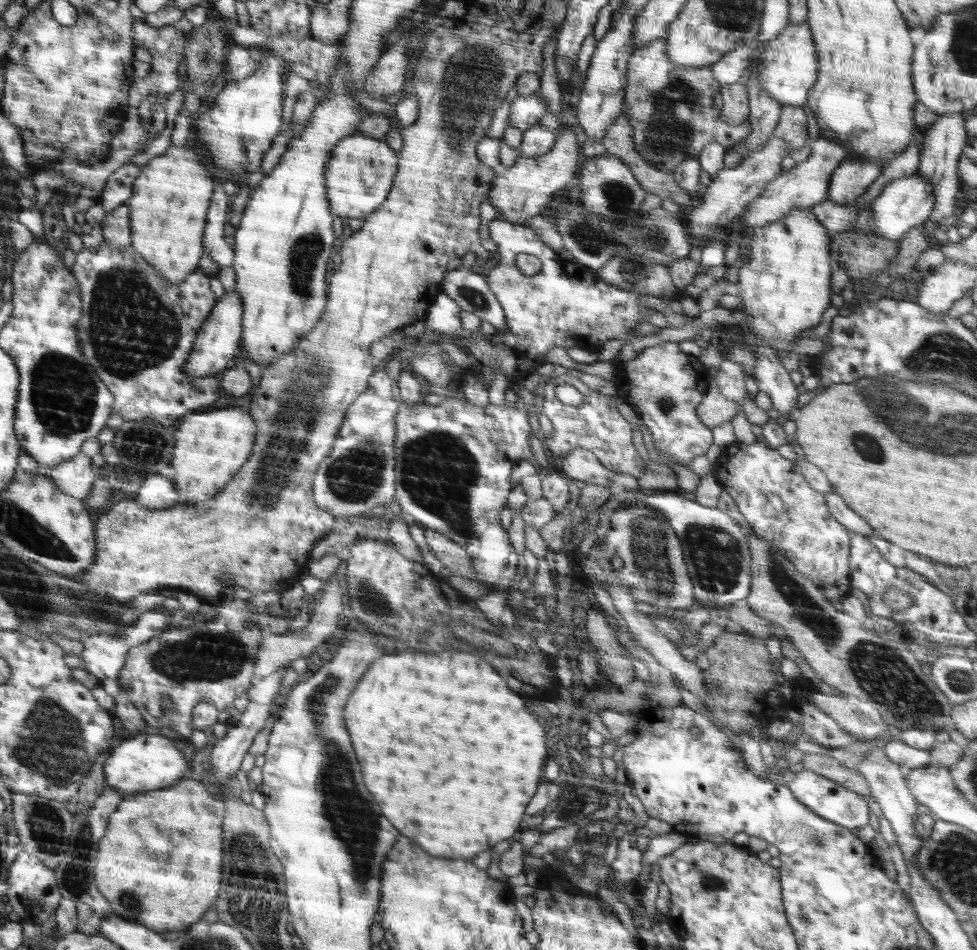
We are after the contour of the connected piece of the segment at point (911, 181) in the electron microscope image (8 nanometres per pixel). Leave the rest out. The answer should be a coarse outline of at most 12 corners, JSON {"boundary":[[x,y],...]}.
{"boundary":[[896,178],[873,200],[871,234],[899,241],[932,212],[933,184]]}

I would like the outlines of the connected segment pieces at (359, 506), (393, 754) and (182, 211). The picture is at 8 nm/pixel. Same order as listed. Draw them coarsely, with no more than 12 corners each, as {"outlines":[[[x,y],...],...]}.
{"outlines":[[[378,367],[313,480],[336,517],[394,498],[398,378]],[[386,654],[346,706],[382,814],[438,858],[518,832],[546,760],[472,654]],[[190,148],[133,186],[131,246],[180,285],[199,268],[212,174]]]}

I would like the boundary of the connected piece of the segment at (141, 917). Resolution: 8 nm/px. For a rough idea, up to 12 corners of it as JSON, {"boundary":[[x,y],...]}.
{"boundary":[[204,784],[128,796],[93,868],[112,912],[182,930],[220,890]]}

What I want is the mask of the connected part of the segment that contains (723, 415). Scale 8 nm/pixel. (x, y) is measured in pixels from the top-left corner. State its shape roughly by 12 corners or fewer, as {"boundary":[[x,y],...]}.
{"boundary":[[712,379],[697,406],[712,430],[729,423],[739,406]]}

